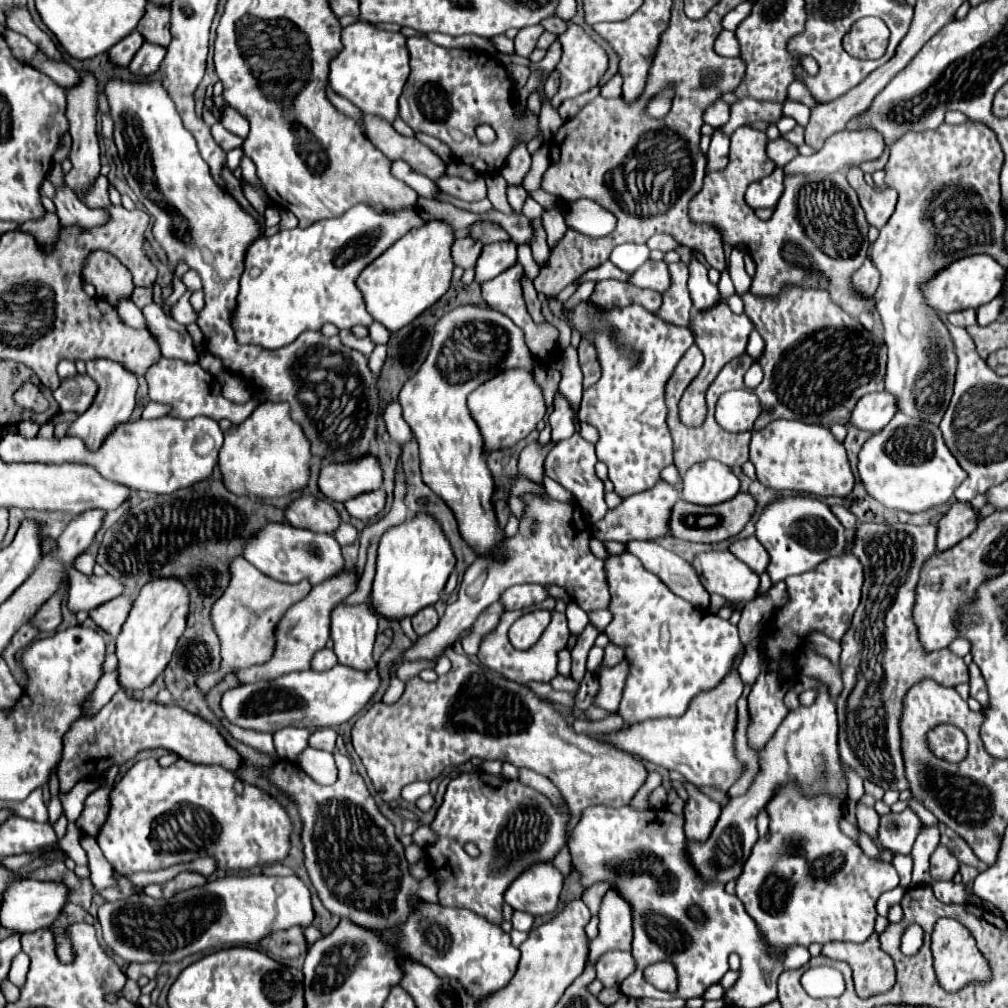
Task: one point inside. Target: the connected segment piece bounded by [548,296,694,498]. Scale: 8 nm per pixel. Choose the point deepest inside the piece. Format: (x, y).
(638, 351)

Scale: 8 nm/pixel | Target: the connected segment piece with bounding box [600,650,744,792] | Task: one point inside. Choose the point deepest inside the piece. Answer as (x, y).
(699, 744)

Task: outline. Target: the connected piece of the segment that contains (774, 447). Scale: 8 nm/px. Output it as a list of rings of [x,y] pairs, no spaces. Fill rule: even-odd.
[[[776,420],[752,434],[750,462],[764,486],[776,490],[796,490],[816,496],[848,496],[854,486],[846,450],[828,428],[796,420]]]

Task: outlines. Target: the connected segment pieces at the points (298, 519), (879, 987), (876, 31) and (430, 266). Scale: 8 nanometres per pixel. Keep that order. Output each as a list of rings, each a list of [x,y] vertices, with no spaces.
[[[304,494],[288,504],[286,522],[290,522],[296,528],[332,534],[340,524],[340,516],[330,502]]]
[[[876,934],[862,944],[830,942],[822,948],[822,954],[830,960],[844,960],[852,966],[860,998],[888,992],[894,986],[894,962],[880,950]]]
[[[860,18],[844,36],[842,46],[854,58],[874,60],[885,53],[888,38],[888,26],[884,26],[880,18]]]
[[[430,220],[428,224],[410,230],[380,258],[370,262],[356,278],[368,314],[390,332],[396,332],[428,310],[450,288],[450,276],[454,270],[450,258],[452,242],[452,226],[442,220]]]

